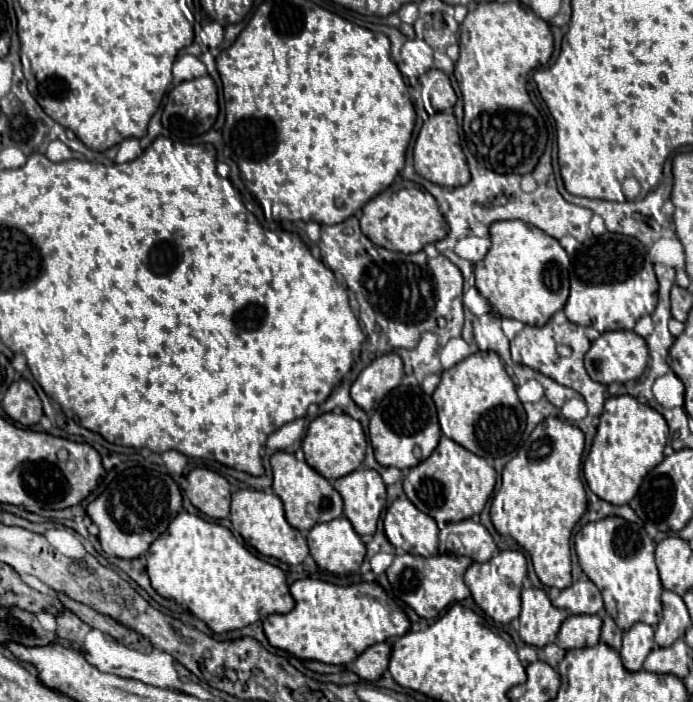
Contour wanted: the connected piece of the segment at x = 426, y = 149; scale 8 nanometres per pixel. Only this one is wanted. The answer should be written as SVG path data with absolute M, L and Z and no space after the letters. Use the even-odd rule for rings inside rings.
M436 112L434 116L430 116L422 124L420 134L414 142L414 168L422 178L426 178L438 186L464 186L464 184L468 184L470 172L468 172L466 156L460 148L458 126L456 126L454 114Z

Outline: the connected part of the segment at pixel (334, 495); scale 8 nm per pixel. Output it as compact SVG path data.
M276 452L270 458L270 466L274 472L272 488L284 504L286 520L290 526L306 532L318 522L330 522L330 520L342 516L342 496L336 492L336 488L330 484L330 480L320 476L304 460L298 460L290 452Z

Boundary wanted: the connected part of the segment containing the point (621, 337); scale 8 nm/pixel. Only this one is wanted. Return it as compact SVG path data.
M632 330L602 332L600 338L592 342L592 348L586 352L584 364L586 364L586 372L590 374L590 378L606 386L610 382L636 380L642 376L642 372L648 366L648 346L646 346L646 340Z

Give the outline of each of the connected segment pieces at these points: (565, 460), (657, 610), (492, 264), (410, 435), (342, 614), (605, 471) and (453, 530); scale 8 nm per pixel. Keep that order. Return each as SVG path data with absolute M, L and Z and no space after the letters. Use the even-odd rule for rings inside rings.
M542 420L518 454L504 466L502 486L490 508L498 534L512 536L532 558L536 576L544 586L566 588L572 584L570 534L586 510L586 492L580 482L584 434L578 426L560 420Z
M606 516L588 522L574 536L580 568L598 586L604 598L606 612L614 618L618 628L628 630L634 622L656 626L662 618L662 582L654 562L654 542L648 538L644 526L628 522L620 516Z
M522 220L494 222L490 226L492 246L484 260L474 268L476 288L490 300L492 308L504 316L530 326L546 324L556 310L562 310L568 298L570 258L556 238Z
M398 386L384 396L378 408L370 416L370 444L374 456L382 466L394 466L400 470L412 468L420 462L414 456L414 446L420 448L422 458L428 458L440 440L440 424L436 416L436 406L420 386Z
M296 580L290 586L296 606L288 614L270 614L264 620L264 634L270 644L286 650L302 660L318 660L326 664L348 664L366 648L404 636L410 630L406 612L384 592L378 582L360 582L336 586L324 580Z
M628 394L608 398L600 414L600 424L596 428L592 448L582 466L590 490L606 502L618 506L628 504L636 494L642 478L662 462L666 442L668 426L662 414Z
M460 520L450 522L440 530L440 548L444 550L446 542L447 552L457 556L470 556L476 562L486 562L498 553L498 548L490 536L490 532L476 520Z

